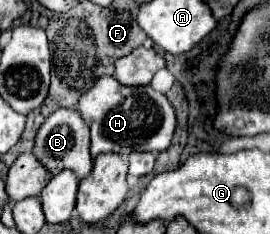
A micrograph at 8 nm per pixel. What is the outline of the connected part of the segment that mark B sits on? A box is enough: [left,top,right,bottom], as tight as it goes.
[33,108,93,178]

